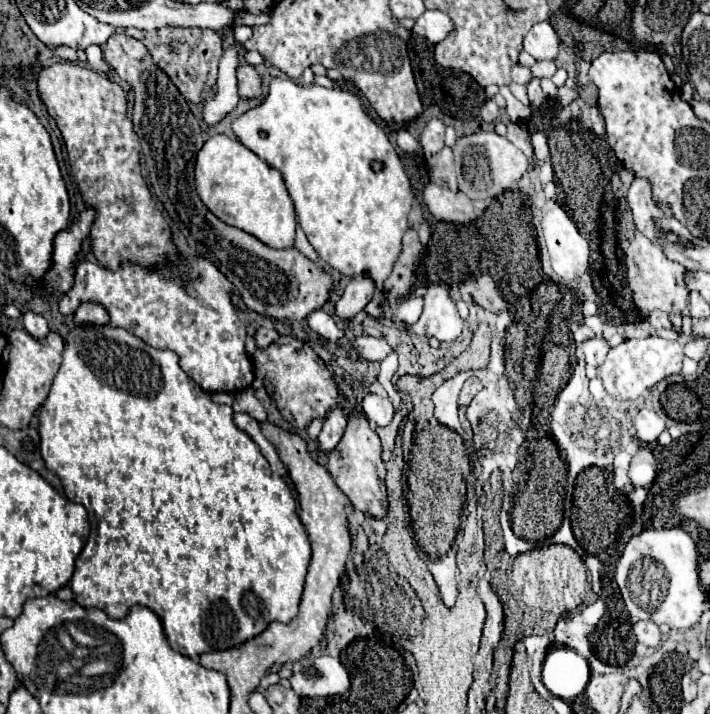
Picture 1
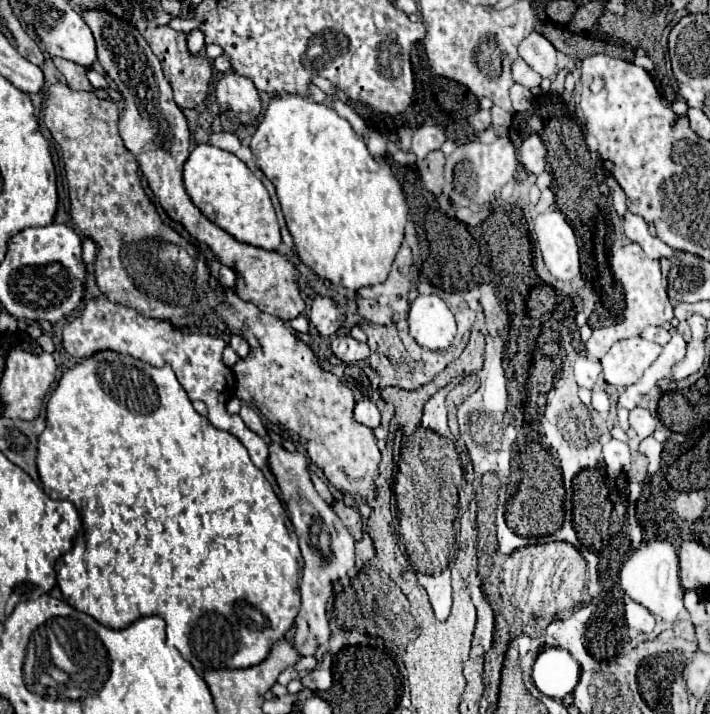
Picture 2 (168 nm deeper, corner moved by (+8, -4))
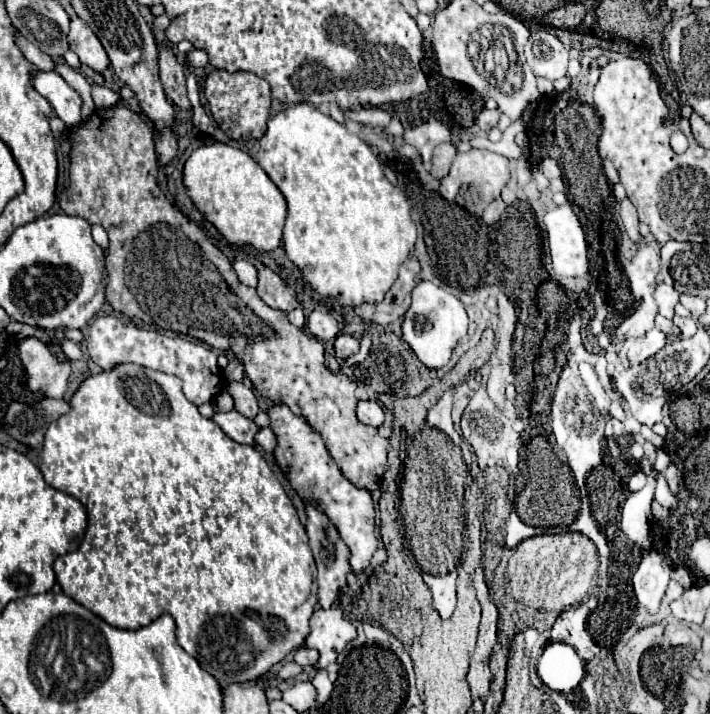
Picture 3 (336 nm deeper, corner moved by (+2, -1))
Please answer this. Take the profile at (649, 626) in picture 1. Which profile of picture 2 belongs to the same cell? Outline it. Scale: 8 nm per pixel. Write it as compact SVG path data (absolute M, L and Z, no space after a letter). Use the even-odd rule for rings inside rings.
M636 602L626 604L626 622L638 634L650 634L654 630L654 616Z

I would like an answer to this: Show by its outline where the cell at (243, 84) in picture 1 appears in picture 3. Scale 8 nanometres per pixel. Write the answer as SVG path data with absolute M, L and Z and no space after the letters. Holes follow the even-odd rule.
M212 71L204 81L204 95L210 105L210 113L218 127L234 141L260 139L266 133L266 121L270 117L270 85L254 73L228 73Z

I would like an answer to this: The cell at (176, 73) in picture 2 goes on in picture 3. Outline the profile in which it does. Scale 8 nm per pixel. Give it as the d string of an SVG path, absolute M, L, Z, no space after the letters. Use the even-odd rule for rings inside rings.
M162 45L158 61L160 61L160 81L164 85L168 99L180 109L190 109L190 101L188 101L188 95L186 95L184 65L178 63L174 53L166 45Z

